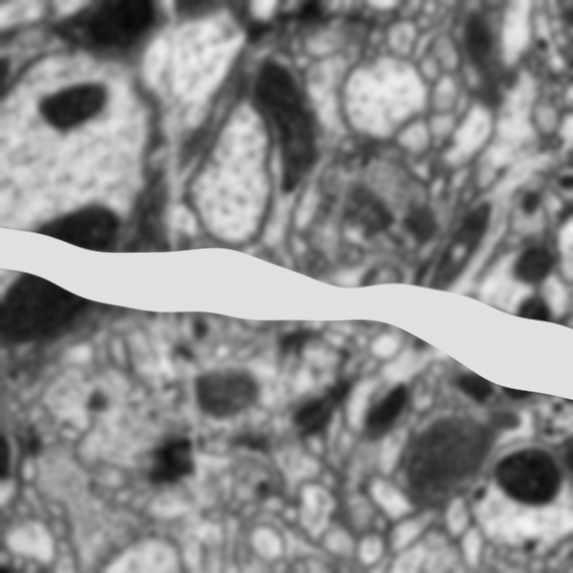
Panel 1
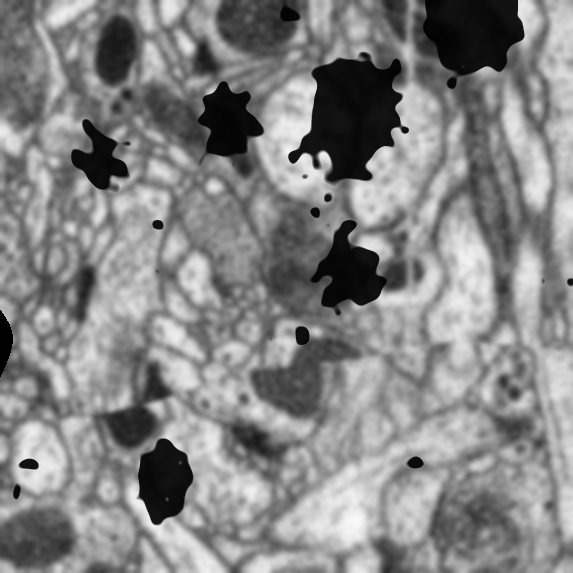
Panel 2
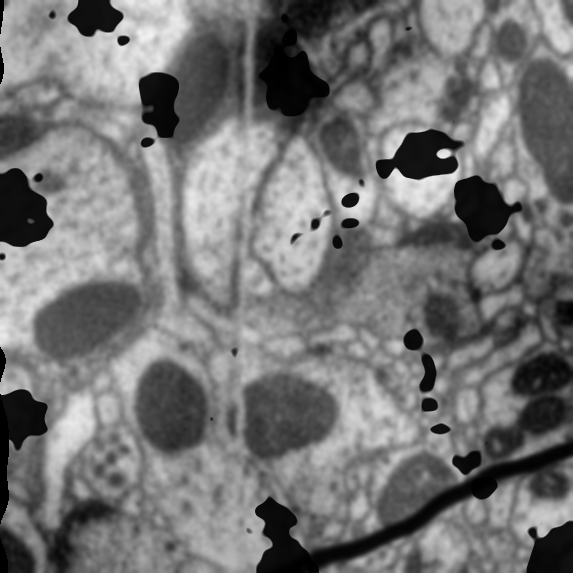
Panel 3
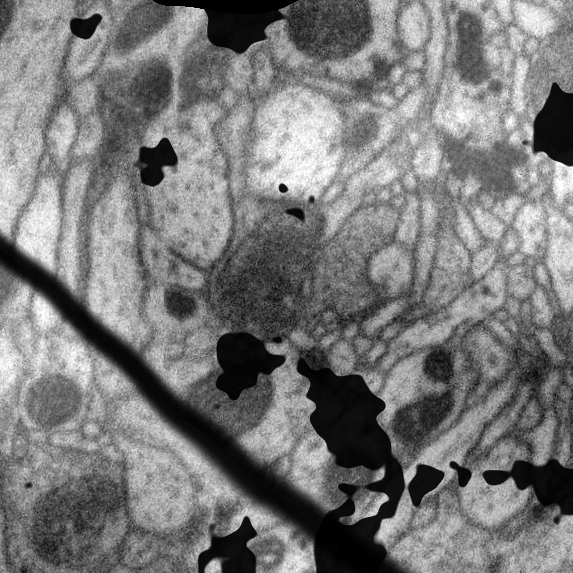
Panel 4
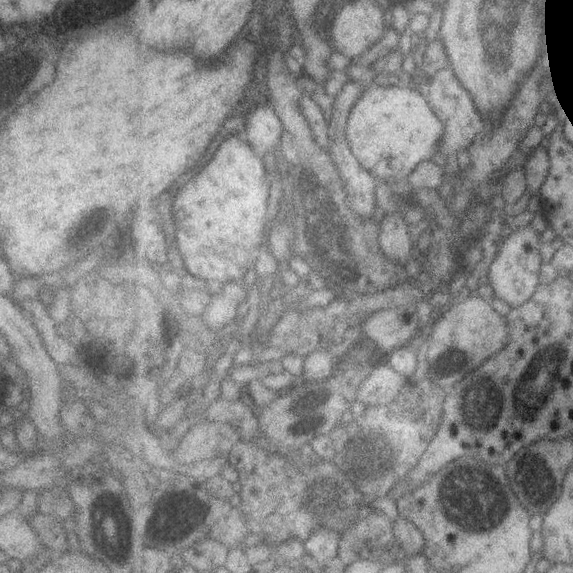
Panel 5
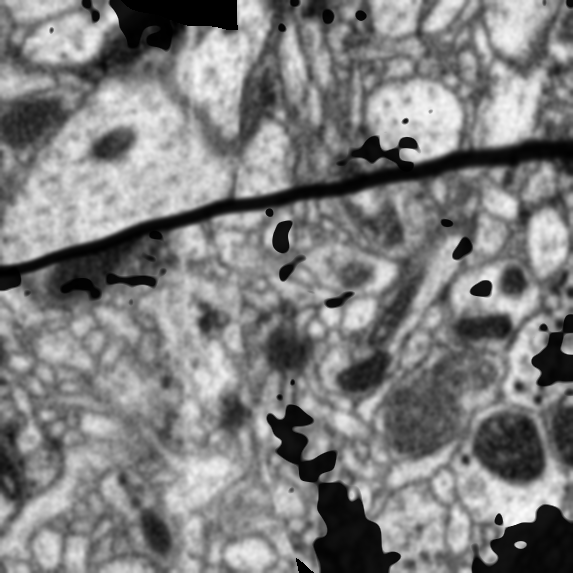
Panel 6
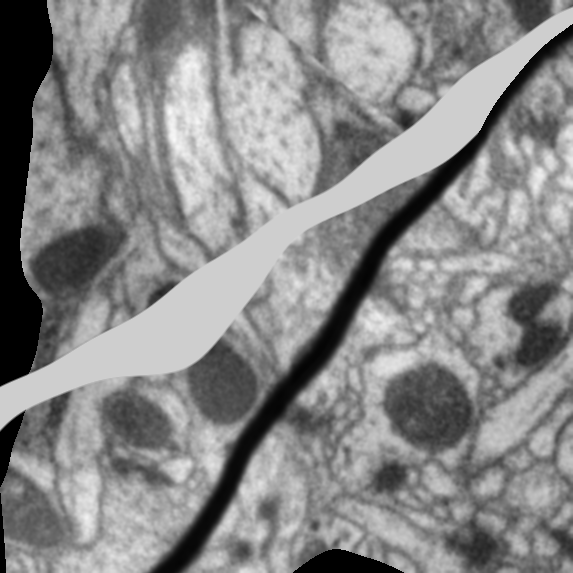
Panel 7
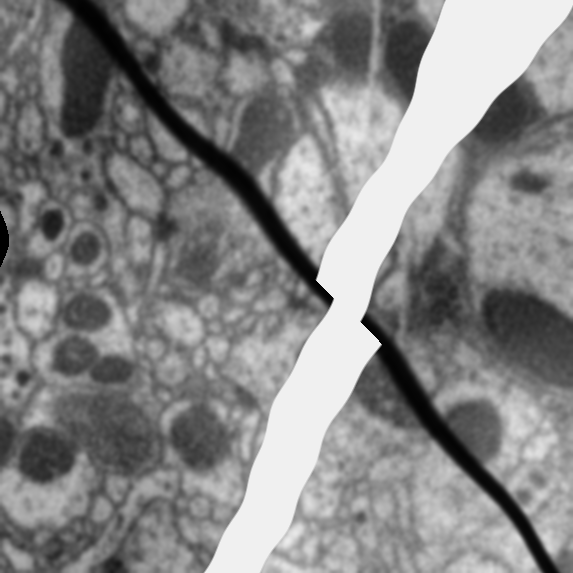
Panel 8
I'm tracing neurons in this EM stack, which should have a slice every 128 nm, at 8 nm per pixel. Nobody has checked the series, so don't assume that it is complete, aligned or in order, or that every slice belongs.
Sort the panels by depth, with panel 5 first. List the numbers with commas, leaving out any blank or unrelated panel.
5, 6, 1, 8, 3, 7, 4, 2

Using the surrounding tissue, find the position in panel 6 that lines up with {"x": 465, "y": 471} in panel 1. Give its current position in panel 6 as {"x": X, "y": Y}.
{"x": 448, "y": 429}

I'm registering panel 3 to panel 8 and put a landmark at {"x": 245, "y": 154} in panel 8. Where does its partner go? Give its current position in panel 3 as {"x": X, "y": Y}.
{"x": 361, "y": 170}

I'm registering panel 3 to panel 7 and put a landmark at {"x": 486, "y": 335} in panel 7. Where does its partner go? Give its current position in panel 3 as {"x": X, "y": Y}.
{"x": 478, "y": 422}

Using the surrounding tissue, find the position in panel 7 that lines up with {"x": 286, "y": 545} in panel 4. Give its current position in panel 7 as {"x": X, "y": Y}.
{"x": 329, "y": 543}

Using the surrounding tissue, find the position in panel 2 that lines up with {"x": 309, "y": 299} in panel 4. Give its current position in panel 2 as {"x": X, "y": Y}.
{"x": 267, "y": 276}

